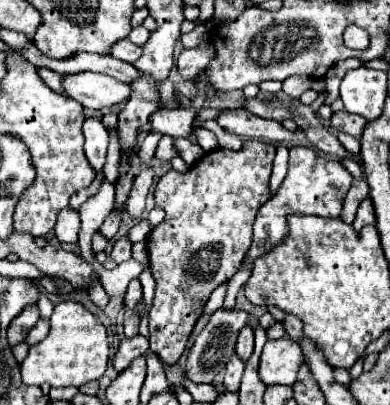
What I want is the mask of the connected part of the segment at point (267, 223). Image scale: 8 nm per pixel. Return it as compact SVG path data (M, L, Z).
M305 146L289 148L289 172L283 184L279 186L277 194L259 208L257 220L253 224L253 244L247 250L241 264L243 266L255 264L255 260L263 258L267 252L271 252L277 244L285 240L285 236L289 234L289 224L287 224L289 214L315 214L325 218L339 218L341 204L351 182L353 182L351 174L345 170L345 166L339 160L321 158L311 148Z

